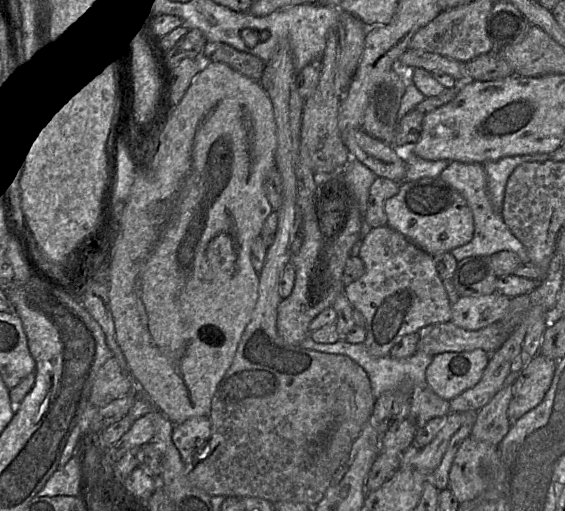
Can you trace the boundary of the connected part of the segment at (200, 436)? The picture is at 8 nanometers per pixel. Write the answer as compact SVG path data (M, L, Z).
M209 416L192 417L180 424L174 424L172 438L184 463L194 463L197 453L204 449L211 439Z

